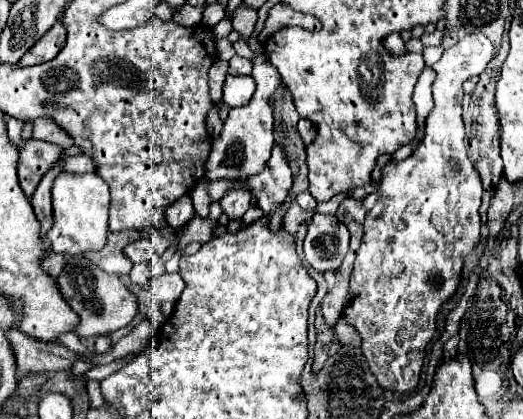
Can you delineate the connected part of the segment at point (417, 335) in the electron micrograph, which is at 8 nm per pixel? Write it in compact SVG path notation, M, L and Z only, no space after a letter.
M467 33L453 47L443 51L443 57L433 65L433 69L437 71L437 79L433 83L435 107L425 121L425 139L421 141L417 151L401 163L387 163L383 167L379 201L367 213L363 223L363 243L355 259L355 267L351 273L351 289L345 299L343 313L361 333L361 347L369 361L371 373L387 391L411 393L417 387L425 347L435 335L437 311L443 301L447 301L455 293L463 269L463 257L479 241L479 205L483 187L475 165L467 157L465 127L461 121L461 85L471 75L483 73L487 63L493 59L493 49L493 43L483 33Z

